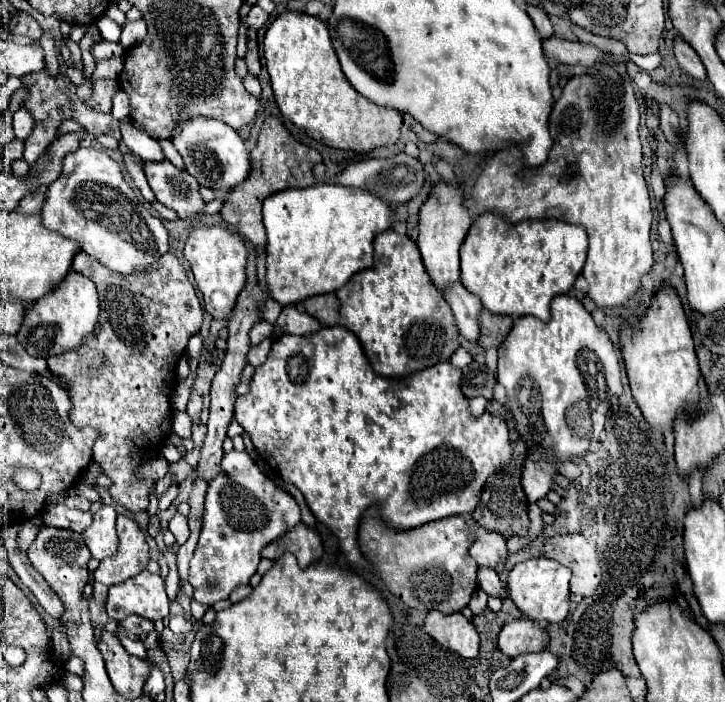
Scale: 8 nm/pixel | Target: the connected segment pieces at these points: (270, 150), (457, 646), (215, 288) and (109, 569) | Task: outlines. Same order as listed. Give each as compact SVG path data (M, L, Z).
M267 118L263 122L261 134L259 134L259 144L257 148L251 152L253 158L253 174L249 174L249 178L237 186L237 190L233 190L229 194L229 198L225 200L225 206L221 208L221 218L227 224L233 224L233 228L237 228L237 232L249 240L255 248L255 252L265 252L265 228L263 228L263 220L261 220L261 206L263 200L275 192L287 190L287 188L305 188L309 184L315 182L311 170L315 166L315 162L321 160L321 154L313 148L303 146L301 142L297 142L287 130L285 126L277 120L277 118Z
M431 610L425 618L425 630L443 648L463 658L479 656L479 636L473 624L467 622L461 612L441 614L439 610Z
M201 226L189 234L183 254L191 266L195 282L203 294L205 310L215 320L227 318L233 312L237 296L245 286L245 266L247 266L245 242L237 234L229 232L227 228L221 228L221 226L205 228L205 226Z
M117 516L119 550L117 554L103 558L93 574L93 600L97 604L107 602L107 590L113 584L125 582L145 570L149 562L149 546L141 528L127 516Z

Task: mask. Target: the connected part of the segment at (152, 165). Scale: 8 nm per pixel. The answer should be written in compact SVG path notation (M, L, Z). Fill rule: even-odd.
M169 160L145 162L145 176L155 198L175 210L179 218L197 218L203 214L205 202L199 194L197 180L175 168Z

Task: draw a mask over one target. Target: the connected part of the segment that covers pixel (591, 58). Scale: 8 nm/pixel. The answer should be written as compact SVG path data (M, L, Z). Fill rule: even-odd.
M549 38L543 40L543 52L547 56L555 56L563 64L581 64L581 66L593 66L605 58L605 52L599 50L593 44L581 44L581 42L569 42L561 38Z

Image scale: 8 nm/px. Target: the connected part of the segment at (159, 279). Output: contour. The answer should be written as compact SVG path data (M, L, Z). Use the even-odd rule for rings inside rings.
M77 252L73 260L73 270L95 282L101 302L99 324L93 334L89 334L81 350L61 354L61 358L49 358L49 372L61 378L69 388L69 400L73 402L69 418L77 428L95 428L99 432L93 444L93 462L101 466L101 472L111 478L109 494L129 512L145 512L149 506L149 492L155 486L151 478L139 478L137 470L143 462L159 456L173 434L171 430L171 394L177 386L177 362L185 354L187 342L193 334L201 330L203 310L195 288L187 280L185 270L173 254L165 254L159 262L143 270L141 274L117 274L85 252Z

